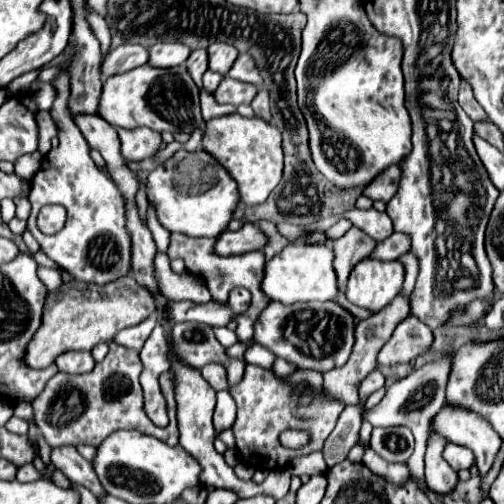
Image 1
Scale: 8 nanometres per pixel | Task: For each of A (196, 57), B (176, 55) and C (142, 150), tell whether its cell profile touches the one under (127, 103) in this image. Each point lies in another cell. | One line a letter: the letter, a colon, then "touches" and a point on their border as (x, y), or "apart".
A: touches (192, 77)
B: touches (164, 67)
C: touches (140, 126)

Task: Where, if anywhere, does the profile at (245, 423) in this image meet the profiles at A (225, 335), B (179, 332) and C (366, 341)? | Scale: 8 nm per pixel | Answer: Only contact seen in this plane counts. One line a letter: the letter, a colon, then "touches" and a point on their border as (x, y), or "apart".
A: apart
B: touches (240, 379)
C: touches (332, 398)

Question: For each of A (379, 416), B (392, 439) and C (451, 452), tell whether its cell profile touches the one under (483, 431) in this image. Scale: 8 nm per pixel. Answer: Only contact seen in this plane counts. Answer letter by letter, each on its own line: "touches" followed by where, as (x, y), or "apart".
A: touches (434, 415)
B: apart
C: touches (466, 448)

